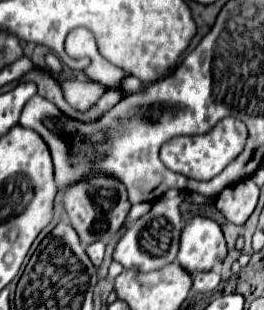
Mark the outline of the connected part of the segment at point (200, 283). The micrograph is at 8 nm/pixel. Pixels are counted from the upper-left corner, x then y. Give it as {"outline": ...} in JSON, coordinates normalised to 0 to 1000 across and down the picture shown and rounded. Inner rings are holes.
{"outline":[[[807,868],[807,874],[777,874],[777,881],[746,881],[739,900],[731,900],[731,939],[799,939],[830,919],[837,906],[837,881],[830,868]]]}

